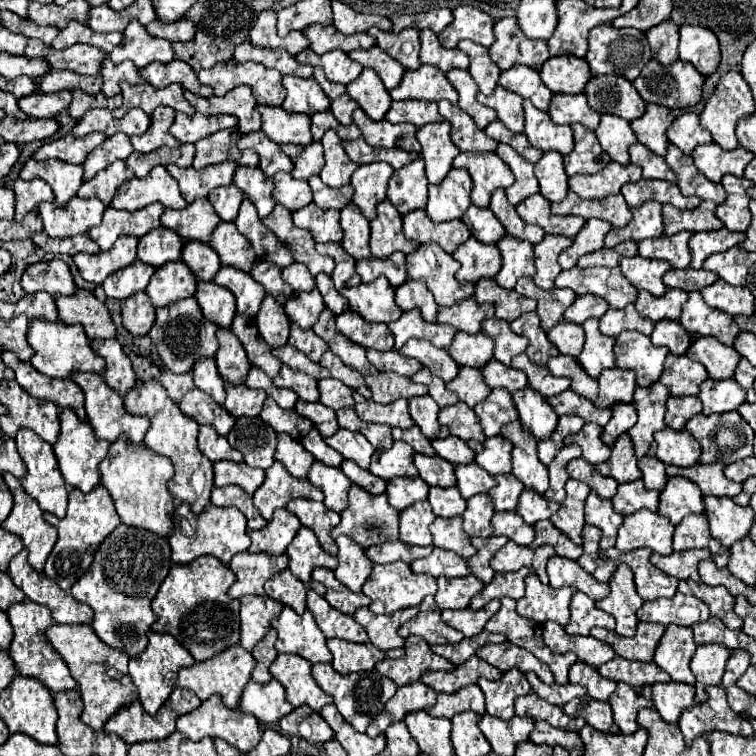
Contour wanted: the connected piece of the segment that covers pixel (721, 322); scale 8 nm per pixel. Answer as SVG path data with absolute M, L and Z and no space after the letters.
M692 291L688 301L682 307L680 325L692 335L692 337L706 337L712 335L720 339L724 345L732 345L736 335L740 333L740 327L734 323L730 315L724 311L712 309L704 303L702 295L698 291Z

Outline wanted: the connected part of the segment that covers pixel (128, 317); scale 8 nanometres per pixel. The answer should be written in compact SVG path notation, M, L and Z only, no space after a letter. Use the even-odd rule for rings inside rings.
M144 291L122 301L122 325L134 337L144 337L150 331L154 319L154 307Z

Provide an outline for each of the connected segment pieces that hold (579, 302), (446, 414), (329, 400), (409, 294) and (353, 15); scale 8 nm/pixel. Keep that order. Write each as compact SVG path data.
M580 295L576 301L564 311L564 319L572 323L584 323L590 317L600 319L608 311L608 303L596 295Z
M456 403L456 405L448 405L440 409L438 421L446 425L450 433L460 437L462 441L484 441L486 439L474 411L468 409L464 403Z
M320 379L318 381L320 389L320 403L338 411L338 409L348 409L354 407L352 399L352 389L346 387L342 381L336 379Z
M408 279L404 285L400 285L396 289L396 303L404 309L420 309L422 319L428 323L436 323L436 311L438 305L432 297L432 293L426 289L426 285L422 281L412 281Z
M332 1L332 11L334 11L334 27L346 35L358 33L358 31L368 31L370 27L390 29L390 25L384 25L384 23L388 23L384 17L356 13L354 9L350 9L348 5L344 5L340 1Z

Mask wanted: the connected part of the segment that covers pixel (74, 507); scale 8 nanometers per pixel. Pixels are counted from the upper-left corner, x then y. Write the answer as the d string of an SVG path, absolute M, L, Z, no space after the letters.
M102 485L96 487L94 491L90 491L88 495L72 489L70 497L68 497L66 517L56 519L54 515L44 513L44 521L58 529L58 541L46 559L44 575L48 575L52 581L56 581L64 591L70 591L72 583L76 583L76 579L80 579L80 575L84 575L84 571L88 571L88 567L92 565L92 555L96 553L96 547L100 547L100 543L122 523L114 509L112 497L108 495L108 491Z

